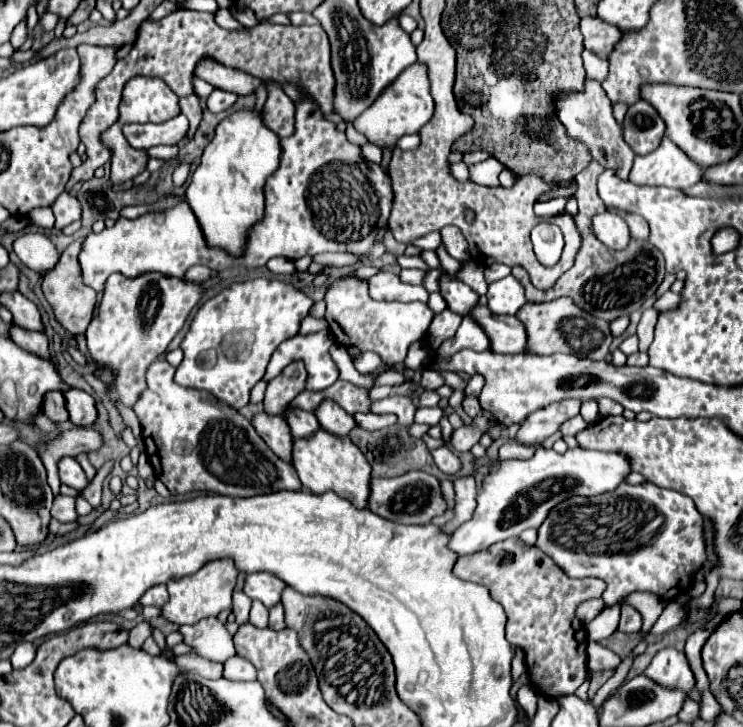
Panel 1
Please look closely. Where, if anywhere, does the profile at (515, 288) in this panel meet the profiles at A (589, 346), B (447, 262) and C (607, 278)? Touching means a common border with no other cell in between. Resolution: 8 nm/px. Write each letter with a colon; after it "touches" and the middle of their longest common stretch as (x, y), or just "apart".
A: touches (521, 307)
B: apart
C: touches (522, 286)

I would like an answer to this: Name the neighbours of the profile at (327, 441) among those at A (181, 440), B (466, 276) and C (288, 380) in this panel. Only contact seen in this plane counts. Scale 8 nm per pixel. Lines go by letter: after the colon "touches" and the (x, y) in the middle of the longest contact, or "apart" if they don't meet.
A: touches (296, 475)
B: apart
C: apart

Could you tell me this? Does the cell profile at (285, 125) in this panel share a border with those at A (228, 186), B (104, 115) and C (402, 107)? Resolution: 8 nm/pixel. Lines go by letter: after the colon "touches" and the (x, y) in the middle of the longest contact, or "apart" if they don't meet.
A: touches (267, 127)
B: touches (275, 82)
C: apart

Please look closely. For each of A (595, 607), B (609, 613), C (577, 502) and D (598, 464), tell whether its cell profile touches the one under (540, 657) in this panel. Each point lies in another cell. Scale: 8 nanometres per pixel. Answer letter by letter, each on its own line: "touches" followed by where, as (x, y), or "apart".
A: touches (579, 605)
B: touches (585, 633)
C: touches (566, 572)
D: touches (488, 546)

